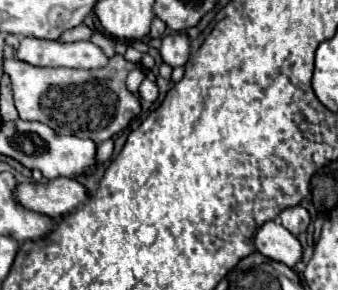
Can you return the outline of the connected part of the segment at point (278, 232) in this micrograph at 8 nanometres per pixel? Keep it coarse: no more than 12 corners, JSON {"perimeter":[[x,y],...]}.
{"perimeter":[[276,220],[262,224],[256,250],[290,268],[300,240]]}

